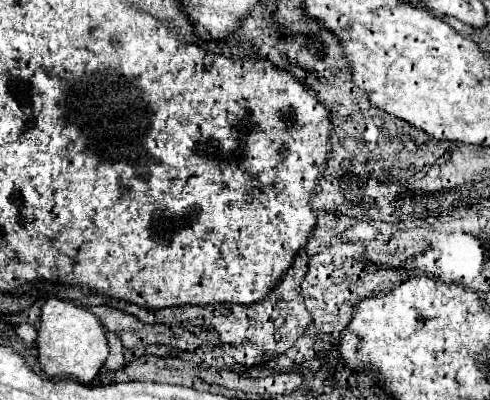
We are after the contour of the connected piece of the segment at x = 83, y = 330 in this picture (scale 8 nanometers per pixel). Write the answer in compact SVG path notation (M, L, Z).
M49 298L43 304L41 326L37 334L39 362L43 372L51 378L69 378L81 384L89 384L97 376L109 354L105 328L99 318L95 318L95 314L91 314L89 310L63 302L59 298Z

